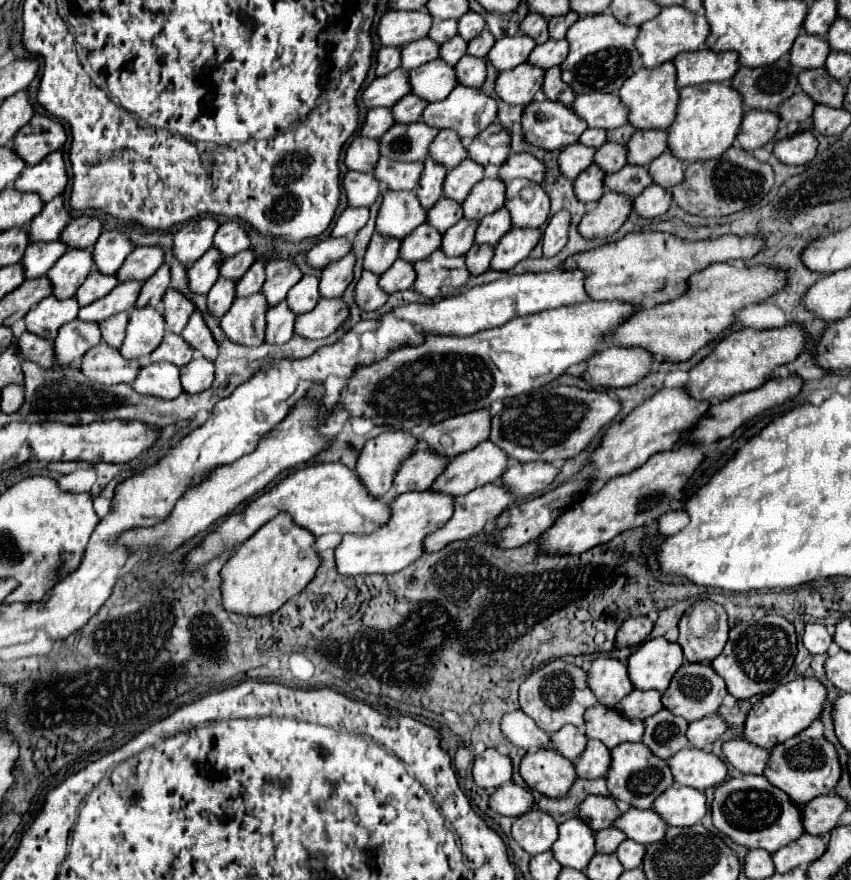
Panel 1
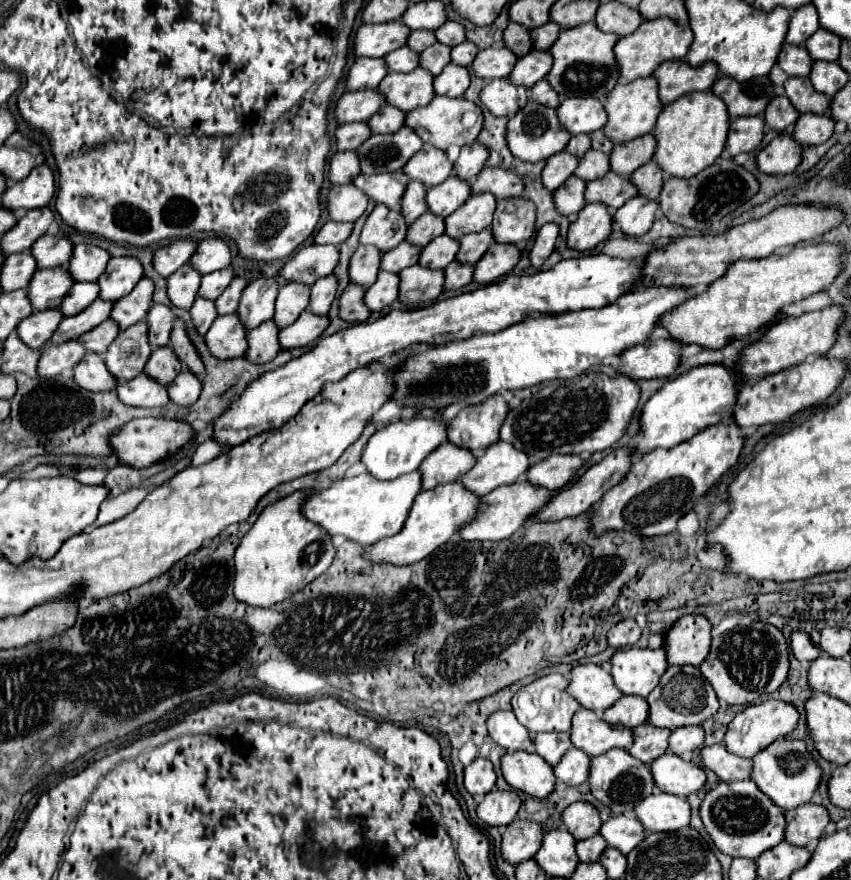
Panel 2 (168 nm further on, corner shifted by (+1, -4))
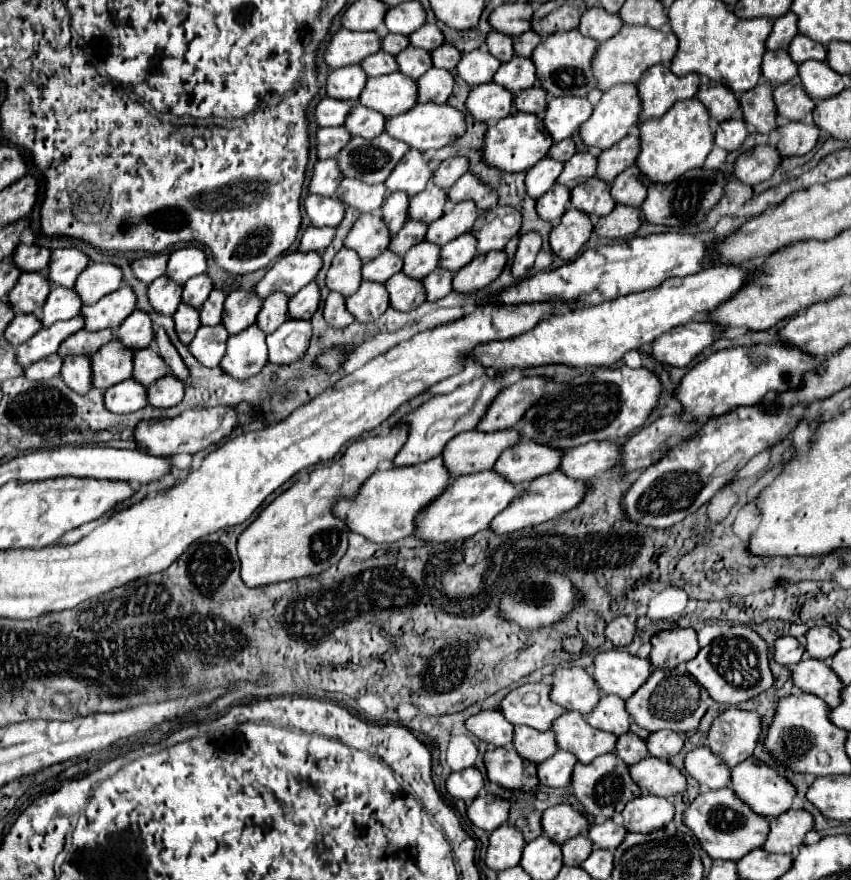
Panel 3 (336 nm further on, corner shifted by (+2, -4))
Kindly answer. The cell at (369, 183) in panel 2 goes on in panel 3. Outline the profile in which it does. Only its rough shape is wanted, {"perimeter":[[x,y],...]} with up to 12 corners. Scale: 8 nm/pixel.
{"perimeter":[[343,179],[335,199],[359,213],[379,213],[385,185]]}

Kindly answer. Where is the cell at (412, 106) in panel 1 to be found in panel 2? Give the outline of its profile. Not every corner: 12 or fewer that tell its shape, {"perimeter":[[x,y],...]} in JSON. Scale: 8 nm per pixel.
{"perimeter":[[384,105],[368,125],[372,133],[396,133],[404,111]]}

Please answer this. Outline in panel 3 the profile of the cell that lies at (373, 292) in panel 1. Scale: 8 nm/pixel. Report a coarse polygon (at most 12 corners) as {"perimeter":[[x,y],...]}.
{"perimeter":[[329,293],[323,319],[343,329],[355,321],[345,309],[345,297]]}

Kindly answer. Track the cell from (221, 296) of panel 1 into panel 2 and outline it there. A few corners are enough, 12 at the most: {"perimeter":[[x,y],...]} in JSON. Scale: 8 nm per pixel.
{"perimeter":[[196,297],[190,313],[202,335],[214,323],[216,305]]}

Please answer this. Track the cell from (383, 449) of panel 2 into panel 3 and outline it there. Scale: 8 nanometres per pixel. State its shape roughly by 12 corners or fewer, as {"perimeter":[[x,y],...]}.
{"perimeter":[[481,375],[405,415],[397,467],[441,455],[505,387]]}

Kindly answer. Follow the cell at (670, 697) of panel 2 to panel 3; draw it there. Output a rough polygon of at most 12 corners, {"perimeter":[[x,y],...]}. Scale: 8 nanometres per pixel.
{"perimeter":[[651,671],[625,701],[649,733],[697,729],[711,699],[685,671]]}

